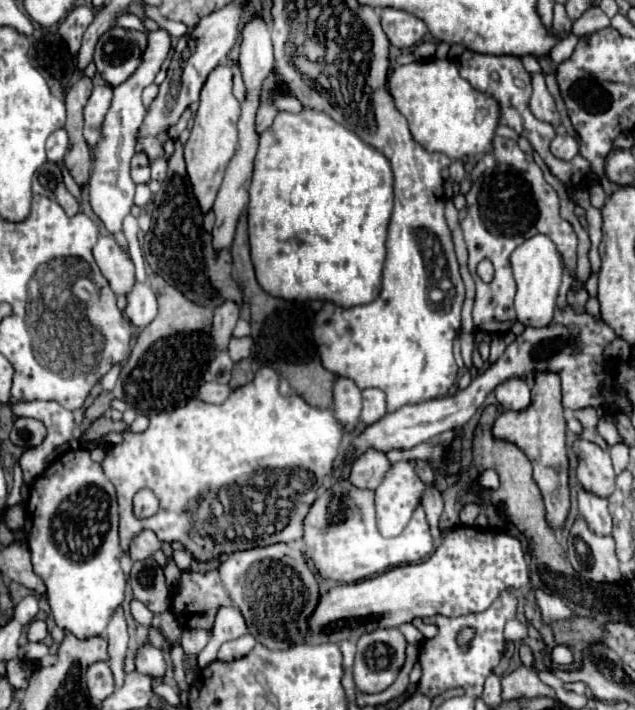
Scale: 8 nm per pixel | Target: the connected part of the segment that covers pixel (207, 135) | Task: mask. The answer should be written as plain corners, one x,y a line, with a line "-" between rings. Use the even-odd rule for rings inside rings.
221,62
211,70
207,76
203,88
201,88
201,100
199,100
199,110
195,114
195,122
191,128
189,142
185,144
185,162
187,162
187,174
193,184
195,198
199,200
199,206
203,212
207,212
215,196
219,192
219,186
223,182
225,168
235,154
239,140
237,140
237,120
241,114
241,104
233,96
233,72
229,62

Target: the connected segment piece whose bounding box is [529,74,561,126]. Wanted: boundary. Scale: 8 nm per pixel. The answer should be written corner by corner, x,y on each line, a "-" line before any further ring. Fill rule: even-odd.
533,74
533,94
531,94
531,112
535,118
551,124
551,126
559,126
559,112
555,108
555,100
549,94
547,86
545,86
545,78
543,74

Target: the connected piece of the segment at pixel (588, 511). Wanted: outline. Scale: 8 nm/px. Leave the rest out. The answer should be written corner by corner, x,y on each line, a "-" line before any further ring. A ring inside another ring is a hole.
579,490
579,516
587,522
589,530
597,536
611,534
611,516
607,512
609,500
591,496
591,492

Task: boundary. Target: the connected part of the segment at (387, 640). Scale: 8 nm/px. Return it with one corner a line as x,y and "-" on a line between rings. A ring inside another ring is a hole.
377,628
373,632
363,634
357,640
357,654
353,664
353,678
357,690
363,694
377,694
389,688
405,662
405,644
407,640
397,628

